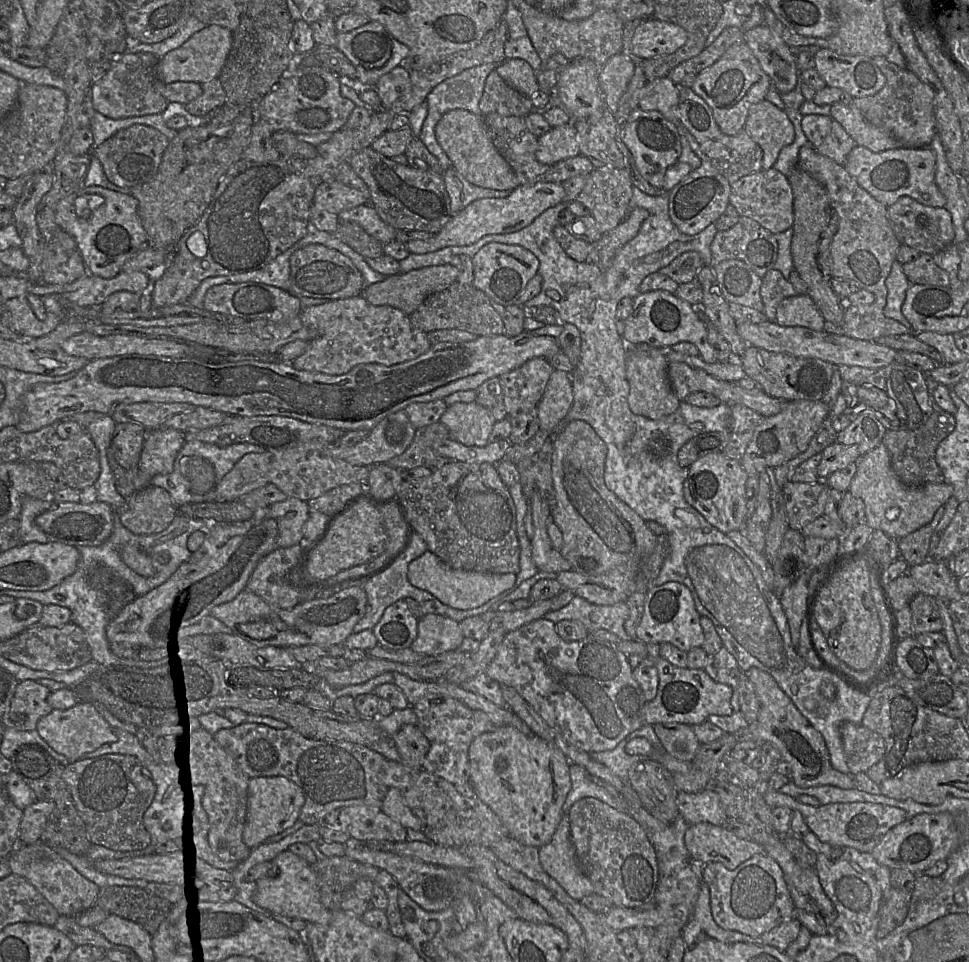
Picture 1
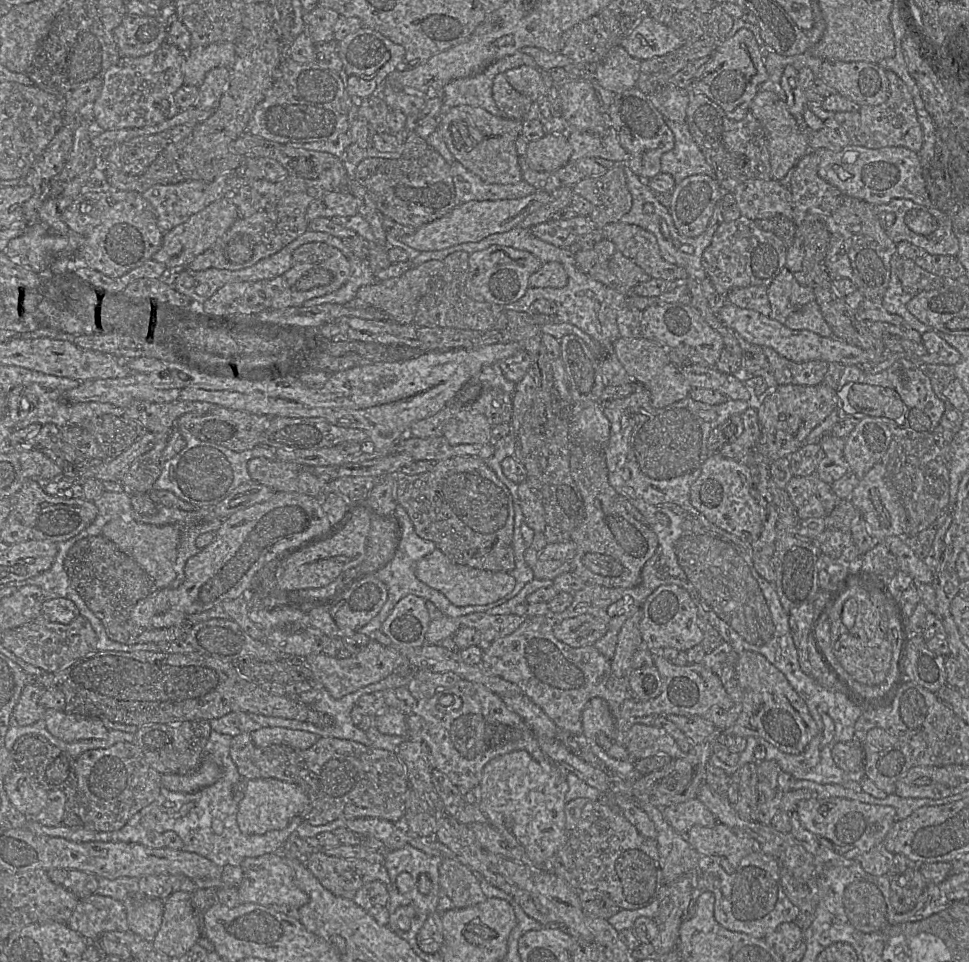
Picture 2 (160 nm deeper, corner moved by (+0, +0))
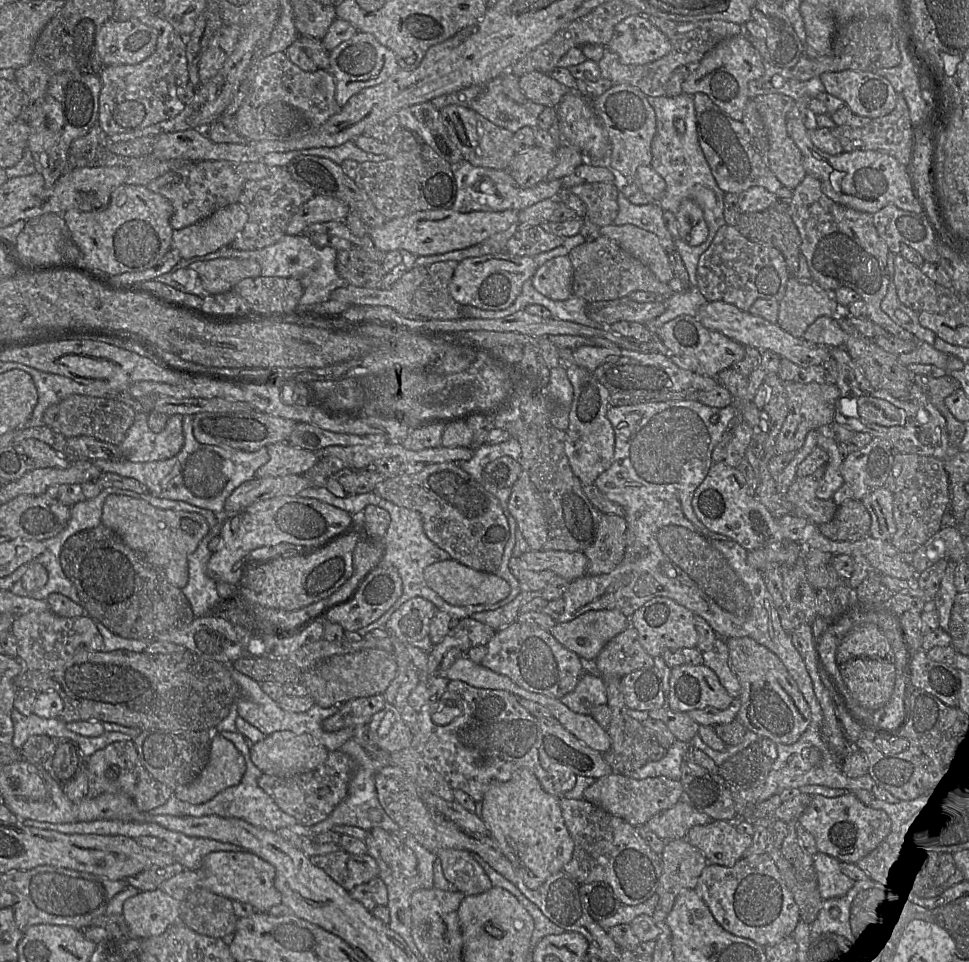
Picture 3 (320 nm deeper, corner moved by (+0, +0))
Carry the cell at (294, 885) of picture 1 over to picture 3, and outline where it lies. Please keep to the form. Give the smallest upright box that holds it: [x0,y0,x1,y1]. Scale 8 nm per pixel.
[200,852,282,912]

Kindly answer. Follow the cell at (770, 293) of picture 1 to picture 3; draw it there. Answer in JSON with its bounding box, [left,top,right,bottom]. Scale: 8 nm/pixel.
[777,276,841,338]

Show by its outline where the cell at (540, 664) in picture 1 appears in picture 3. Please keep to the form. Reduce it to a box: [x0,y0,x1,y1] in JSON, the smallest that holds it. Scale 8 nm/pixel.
[481,621,584,699]

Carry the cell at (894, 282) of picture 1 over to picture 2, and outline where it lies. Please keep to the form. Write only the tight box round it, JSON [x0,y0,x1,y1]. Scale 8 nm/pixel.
[883,253,932,335]

